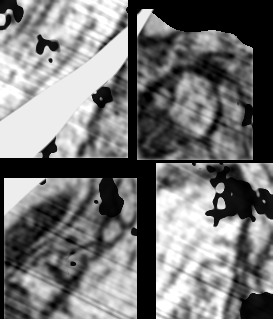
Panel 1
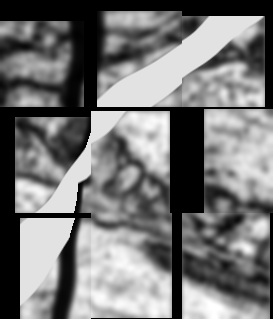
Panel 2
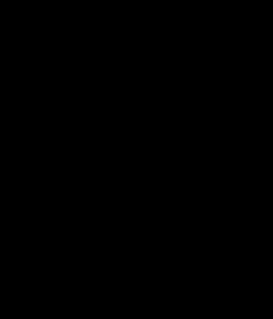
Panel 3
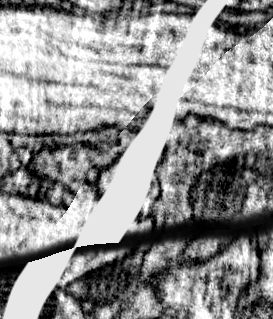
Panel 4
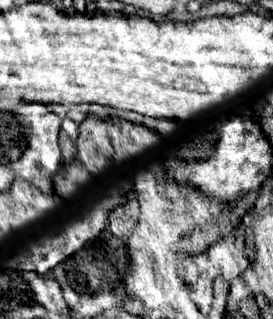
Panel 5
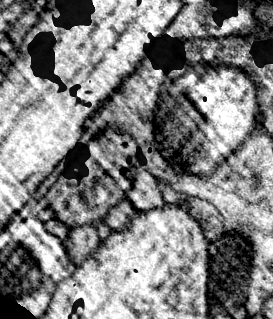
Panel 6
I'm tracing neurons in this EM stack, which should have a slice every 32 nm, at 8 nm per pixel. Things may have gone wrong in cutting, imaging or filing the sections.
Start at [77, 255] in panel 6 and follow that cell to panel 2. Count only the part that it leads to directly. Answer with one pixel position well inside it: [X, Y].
[215, 213]

